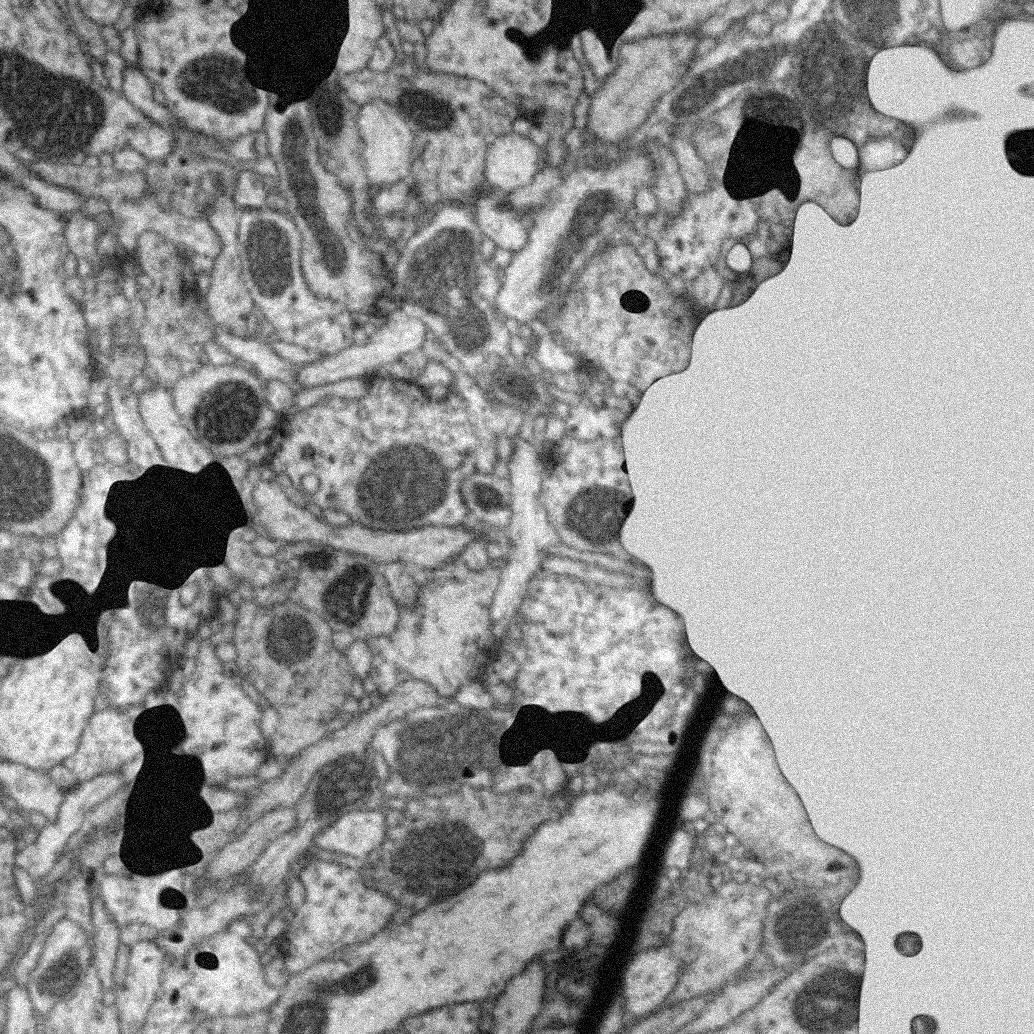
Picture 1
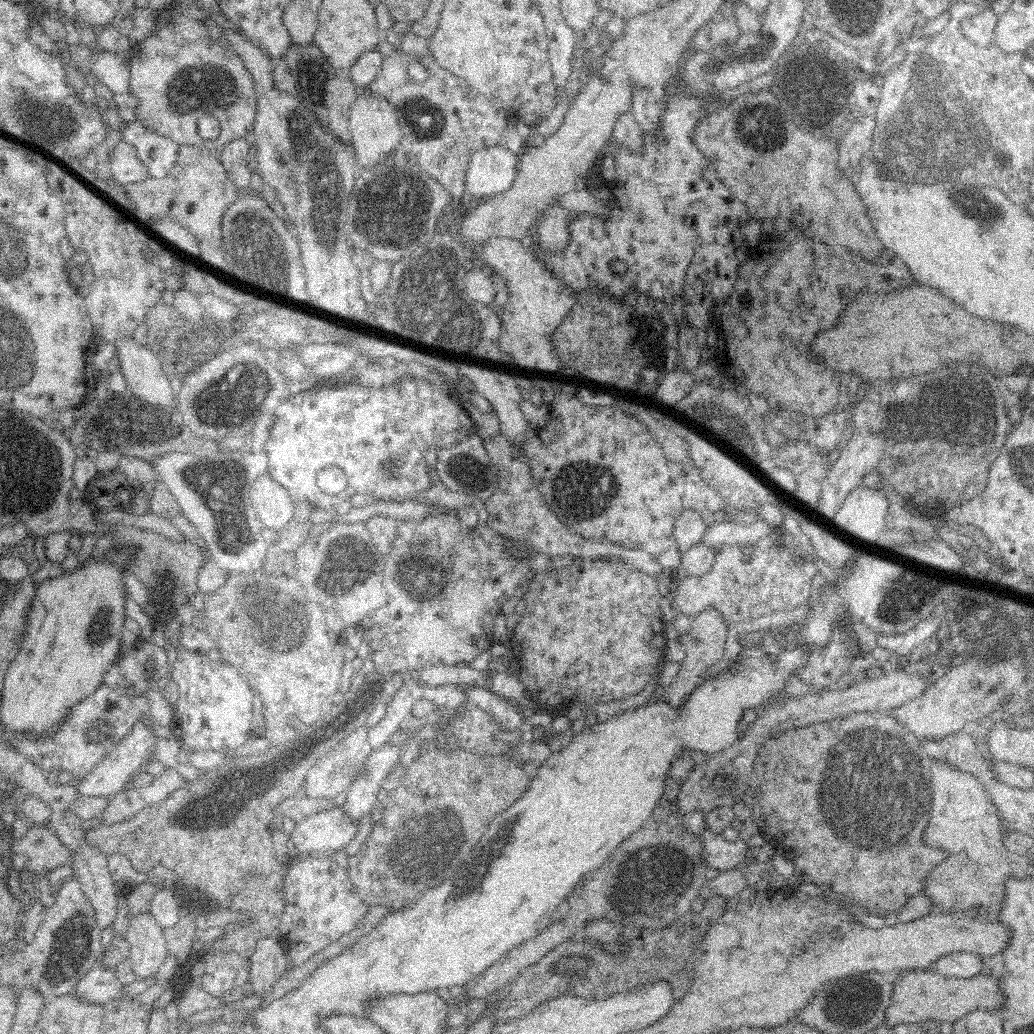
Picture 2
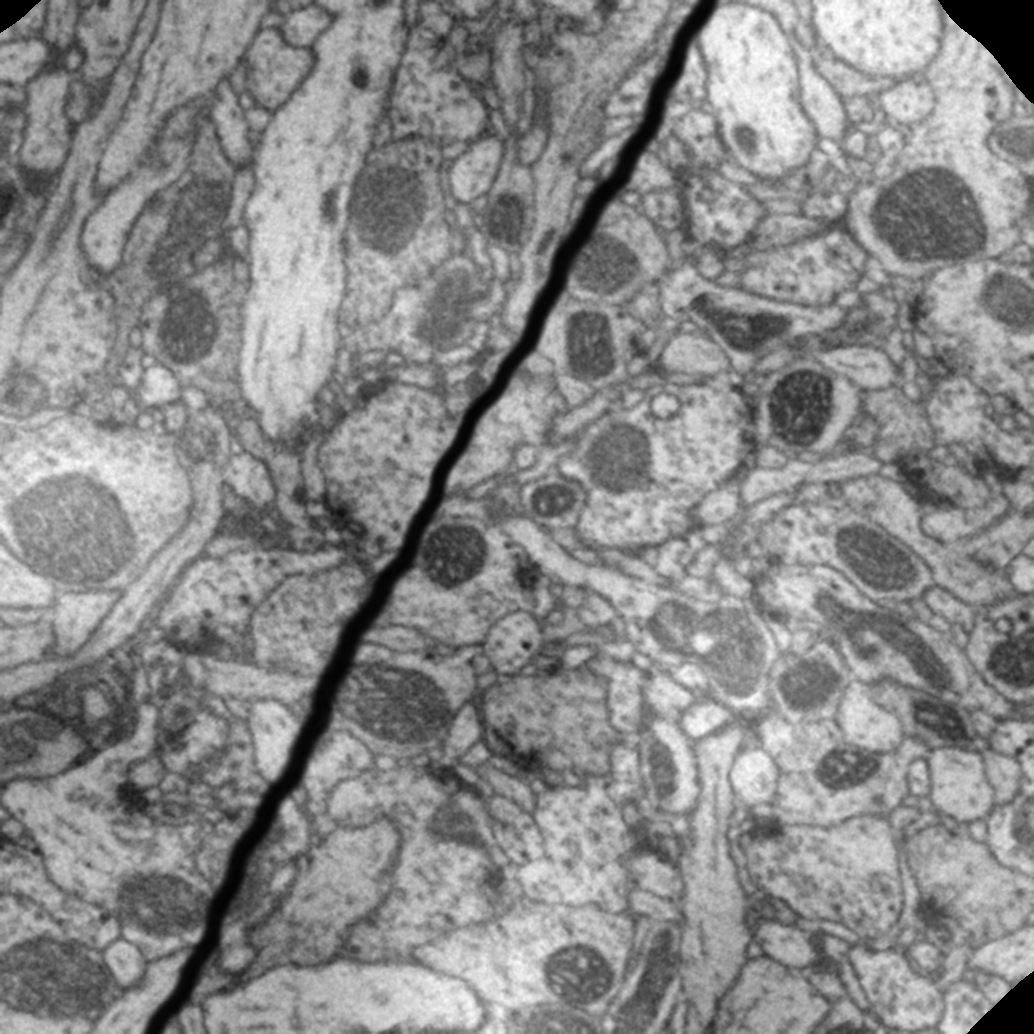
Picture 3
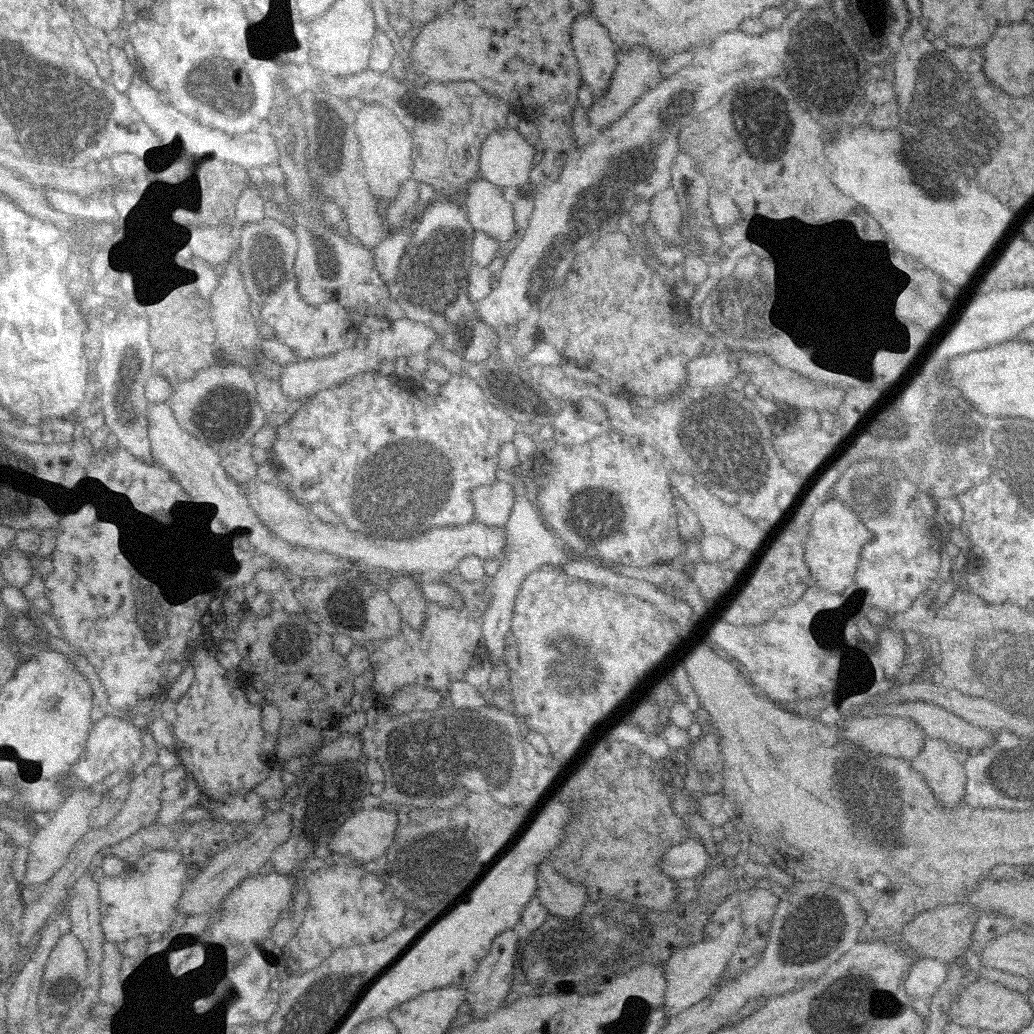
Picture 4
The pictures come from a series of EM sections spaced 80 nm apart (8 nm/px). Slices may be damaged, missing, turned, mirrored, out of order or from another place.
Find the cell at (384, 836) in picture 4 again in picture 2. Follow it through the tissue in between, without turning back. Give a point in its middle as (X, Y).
(332, 831)

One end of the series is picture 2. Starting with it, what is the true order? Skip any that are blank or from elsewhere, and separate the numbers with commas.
2, 3, 1, 4

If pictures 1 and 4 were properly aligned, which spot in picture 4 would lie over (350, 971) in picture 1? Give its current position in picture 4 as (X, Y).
(353, 976)

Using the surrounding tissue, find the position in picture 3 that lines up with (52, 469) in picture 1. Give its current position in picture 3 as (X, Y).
(901, 251)

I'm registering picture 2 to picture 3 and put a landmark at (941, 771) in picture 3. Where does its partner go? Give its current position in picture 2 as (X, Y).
(350, 53)

